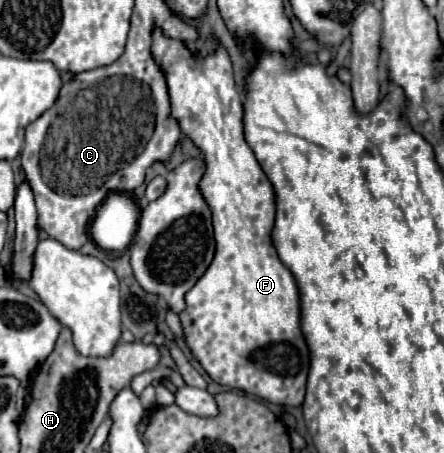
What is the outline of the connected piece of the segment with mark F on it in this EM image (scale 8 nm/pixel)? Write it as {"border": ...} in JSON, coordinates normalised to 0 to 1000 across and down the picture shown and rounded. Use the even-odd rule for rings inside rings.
{"border":[[[347,66],[342,115],[374,159],[387,256],[405,269],[410,291],[459,336],[464,384],[450,402],[450,424],[477,459],[477,494],[486,512],[486,565],[468,600],[423,645],[419,684],[405,693],[423,768],[482,843],[586,874],[613,892],[676,896],[685,887],[698,817],[698,777],[676,728],[676,645],[658,600],[631,578],[613,539],[622,428],[550,305],[550,225],[523,172],[518,128],[509,110],[495,106],[482,124],[464,124],[455,137],[432,132],[414,97],[369,84],[360,66]]]}

